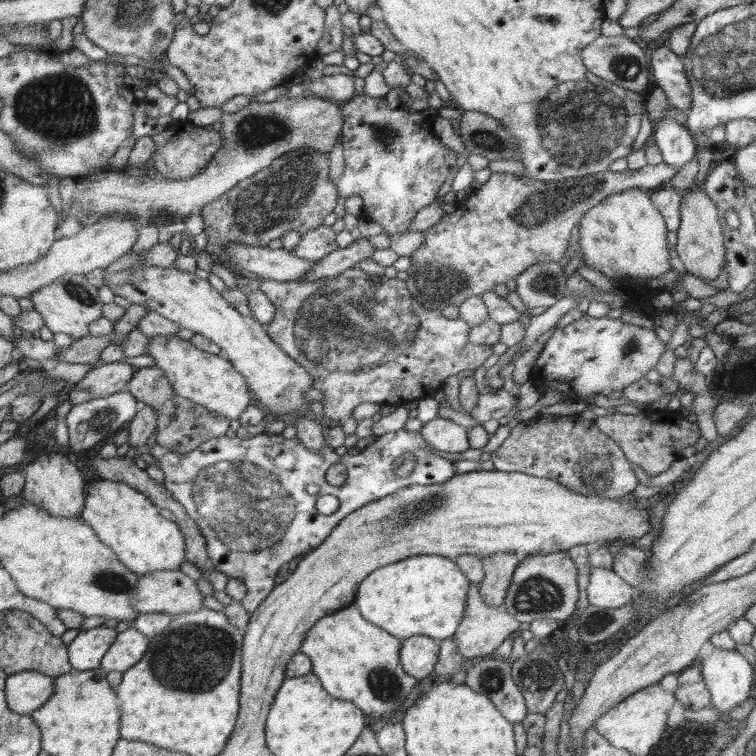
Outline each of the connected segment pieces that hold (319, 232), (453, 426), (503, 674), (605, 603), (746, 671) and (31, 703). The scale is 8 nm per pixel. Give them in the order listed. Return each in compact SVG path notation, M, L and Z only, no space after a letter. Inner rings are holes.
M328 226L318 228L301 235L300 242L296 248L292 248L294 256L302 260L318 261L324 258L329 252L338 250L336 234Z
M441 417L423 423L420 434L436 450L464 452L469 448L467 428Z
M491 655L473 661L463 680L465 686L486 696L506 720L515 723L525 719L529 710L511 677L511 664L508 660Z
M592 567L587 588L591 606L620 608L634 601L634 589L613 570Z
M714 647L712 654L702 657L699 667L706 689L710 691L711 705L724 714L750 698L753 679L752 665L738 651Z
M35 670L8 675L4 684L7 707L16 714L30 714L40 708L54 694L53 678Z

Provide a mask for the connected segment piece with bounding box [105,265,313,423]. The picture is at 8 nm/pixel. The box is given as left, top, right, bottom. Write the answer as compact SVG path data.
M152 265L134 272L122 269L108 275L105 280L115 295L126 298L130 304L143 304L148 310L177 323L177 326L188 328L217 344L222 356L246 379L255 403L270 410L278 416L278 420L290 423L303 414L311 414L310 400L306 400L303 394L313 388L312 375L282 351L268 336L261 322L232 308L208 279L174 267Z

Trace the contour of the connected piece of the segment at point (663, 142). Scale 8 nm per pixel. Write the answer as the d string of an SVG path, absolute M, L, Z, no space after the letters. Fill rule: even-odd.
M666 111L662 120L653 121L656 126L656 146L662 152L663 160L680 170L688 161L696 161L700 147L694 134L670 117Z

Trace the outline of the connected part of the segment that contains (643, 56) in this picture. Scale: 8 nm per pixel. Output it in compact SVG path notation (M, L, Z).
M625 35L597 36L582 49L584 67L595 76L633 92L647 93L650 78L650 55L645 48Z

